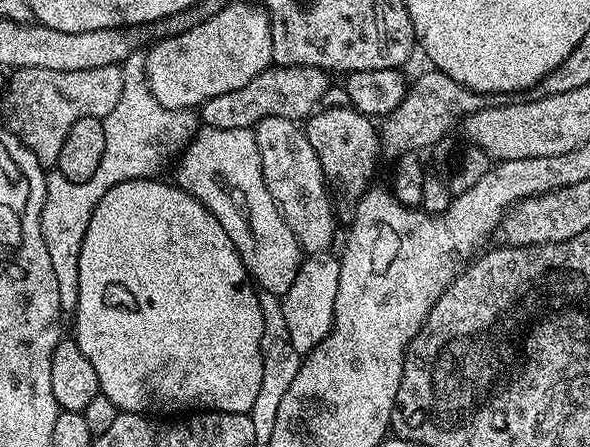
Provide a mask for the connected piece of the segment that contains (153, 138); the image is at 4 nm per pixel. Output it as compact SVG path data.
M137 50L121 64L123 68L123 84L121 85L121 101L113 108L113 113L104 117L103 128L107 144L105 145L105 157L101 157L101 165L97 165L97 173L84 183L69 181L57 169L47 175L47 188L45 189L45 205L41 213L41 233L45 245L49 249L49 261L53 261L53 273L57 273L59 282L59 306L63 309L74 309L77 305L77 293L79 292L79 278L77 277L77 261L81 257L81 241L85 241L85 229L89 229L89 217L93 217L93 209L109 189L121 185L127 179L153 179L162 176L162 171L172 166L175 160L183 154L186 147L191 146L196 131L200 130L201 120L194 110L174 111L165 109L151 96L151 90L147 87L147 74L143 71L147 64L146 54Z

